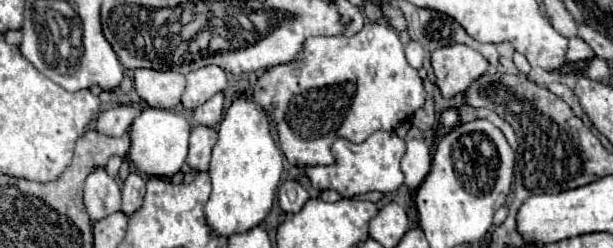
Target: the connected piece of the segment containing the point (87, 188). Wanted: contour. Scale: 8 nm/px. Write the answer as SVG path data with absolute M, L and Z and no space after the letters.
M96 167L84 183L84 205L92 221L98 221L122 209L122 193L118 179L110 177L104 167Z

